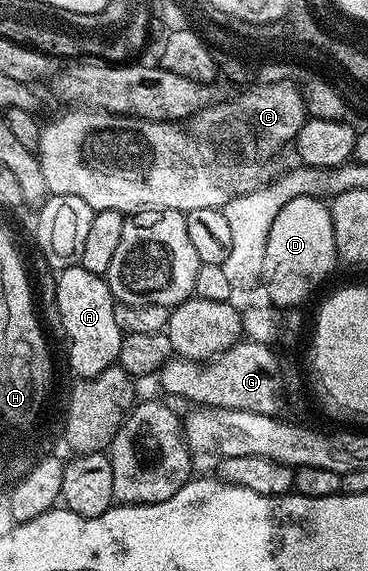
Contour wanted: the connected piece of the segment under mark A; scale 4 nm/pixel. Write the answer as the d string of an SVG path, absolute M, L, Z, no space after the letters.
M67 267L55 278L56 311L68 338L68 363L73 376L89 379L119 360L122 332L118 329L118 321L114 321L116 300L112 298L107 278L90 273L85 267Z

